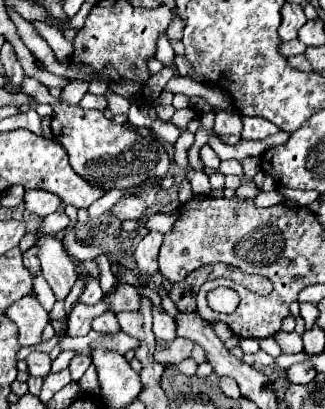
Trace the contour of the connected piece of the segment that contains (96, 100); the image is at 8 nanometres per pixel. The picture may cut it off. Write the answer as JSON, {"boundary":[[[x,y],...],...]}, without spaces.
{"boundary":[[[86,93],[80,101],[80,106],[85,110],[96,109],[103,111],[108,109],[108,101],[105,96]]]}

